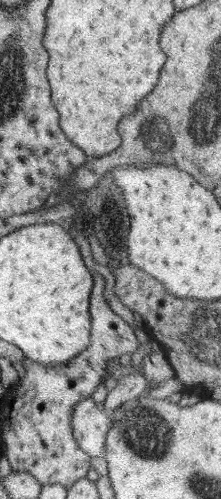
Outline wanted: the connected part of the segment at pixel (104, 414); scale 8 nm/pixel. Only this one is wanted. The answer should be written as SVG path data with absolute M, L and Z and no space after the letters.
M83 399L70 411L68 424L71 435L81 451L90 457L103 456L105 432L112 422L112 414L103 409L102 404Z

